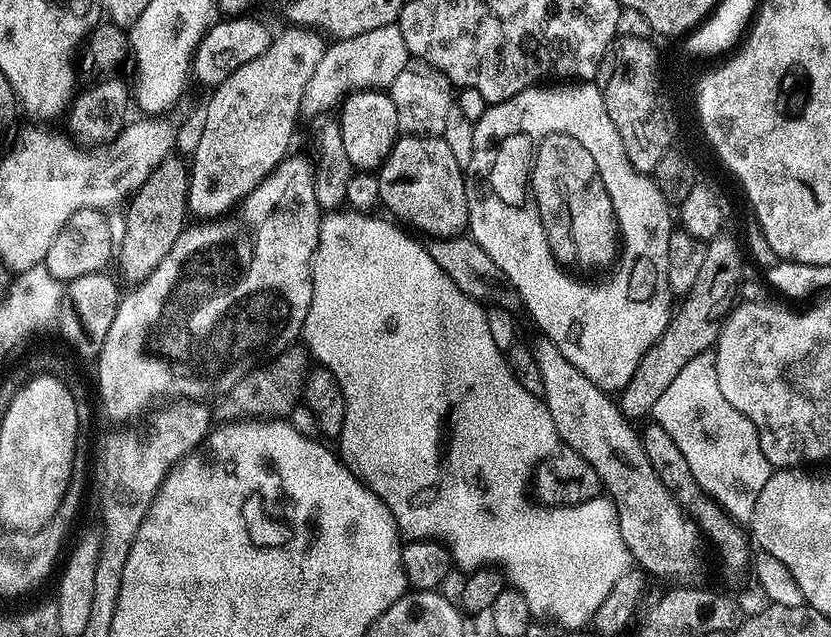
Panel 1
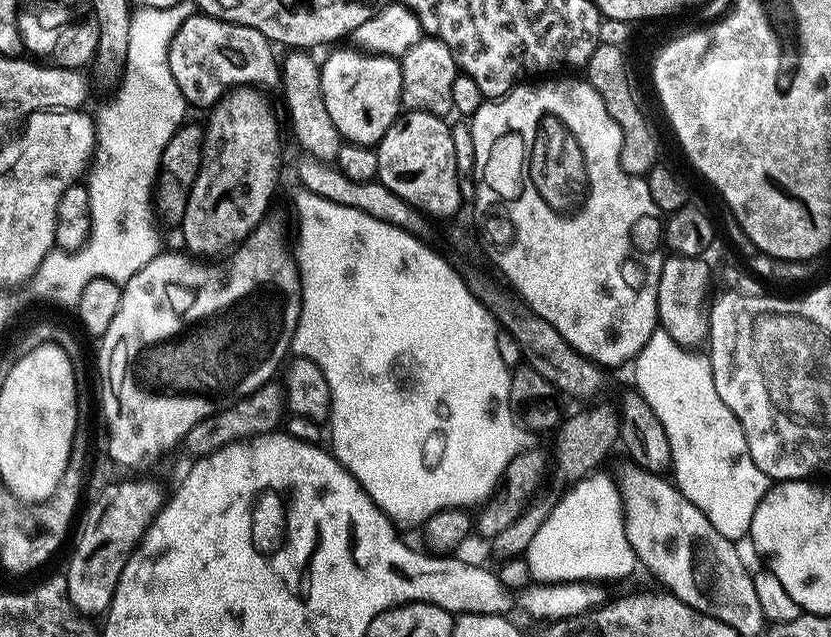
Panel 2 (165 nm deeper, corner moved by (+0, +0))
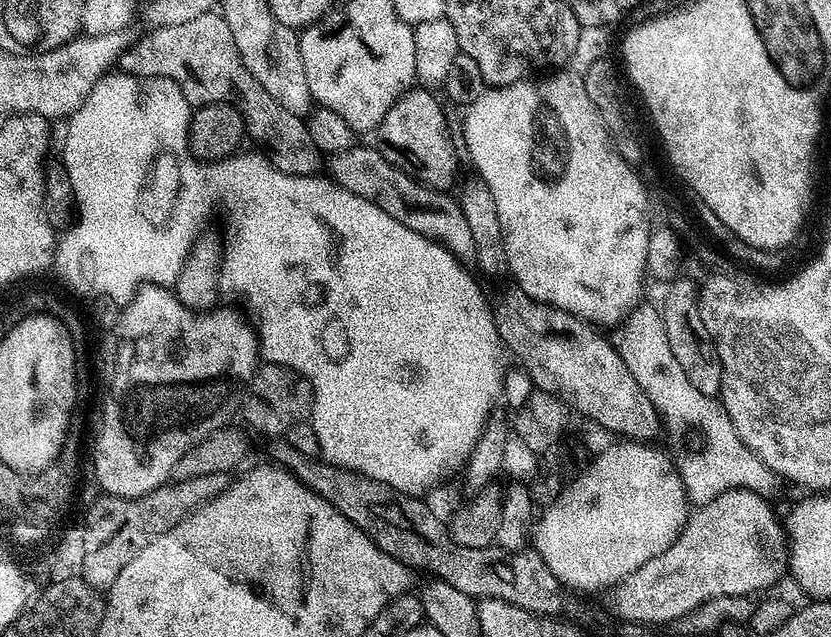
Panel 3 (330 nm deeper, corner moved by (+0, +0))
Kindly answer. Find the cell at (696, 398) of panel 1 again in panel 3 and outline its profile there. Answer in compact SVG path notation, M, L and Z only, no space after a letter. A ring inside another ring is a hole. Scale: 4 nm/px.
M647 302L637 304L624 321L622 331L618 341L620 356L653 403L663 427L676 436L682 435L687 428L693 428L700 435L700 449L688 452L678 460L678 471L689 501L696 506L714 502L718 494L726 494L726 490L735 488L745 488L765 498L778 495L782 487L780 477L744 445L742 438L738 438L738 430L734 430L734 422L730 422L730 414L723 403L717 397L702 394L702 390L686 378L686 370L678 366L678 358L674 358L674 350L670 350L666 338L661 309Z

